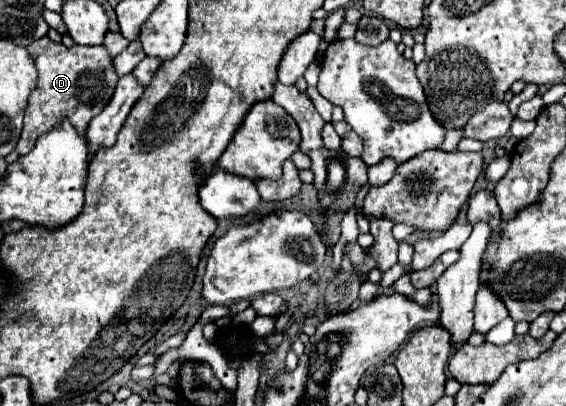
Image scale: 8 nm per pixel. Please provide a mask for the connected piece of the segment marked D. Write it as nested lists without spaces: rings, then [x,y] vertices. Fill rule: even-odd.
[[[42,37],[28,45],[28,53],[32,55],[38,67],[38,87],[34,89],[28,101],[28,109],[24,115],[24,129],[16,145],[16,151],[20,155],[28,155],[36,139],[52,131],[64,119],[68,119],[72,127],[80,135],[84,135],[90,121],[112,99],[112,93],[118,83],[114,61],[112,57],[108,57],[108,51],[104,45],[98,45],[98,47],[74,45],[72,49],[66,49],[62,43],[54,43],[48,37]]]

